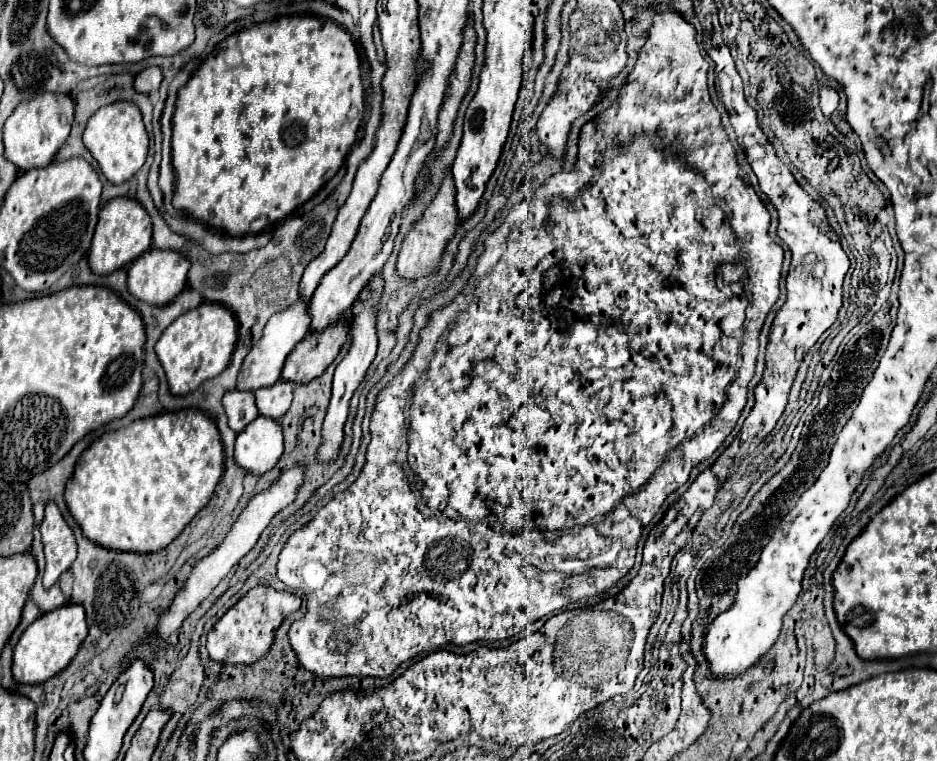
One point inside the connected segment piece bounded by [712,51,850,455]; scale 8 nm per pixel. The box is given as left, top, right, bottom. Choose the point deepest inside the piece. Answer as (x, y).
(814, 282)

